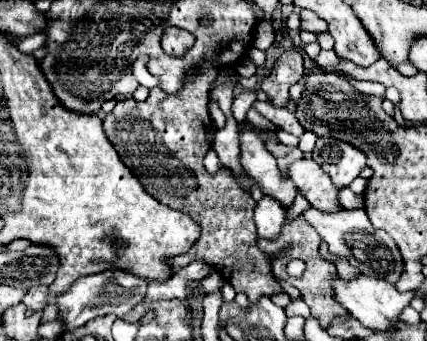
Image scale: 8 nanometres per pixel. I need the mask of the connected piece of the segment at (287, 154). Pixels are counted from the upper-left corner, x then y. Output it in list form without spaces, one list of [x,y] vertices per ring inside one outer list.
[[[266,141],[266,149],[276,157],[278,167],[280,167],[280,173],[282,173],[284,179],[290,179],[288,167],[290,167],[294,161],[298,161],[298,159],[304,157],[304,153],[302,153],[298,147],[288,147],[288,145],[282,145],[282,143],[278,143],[278,141]]]

